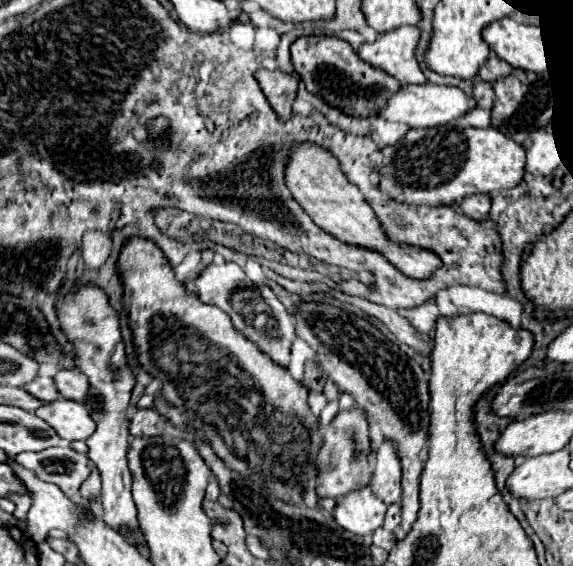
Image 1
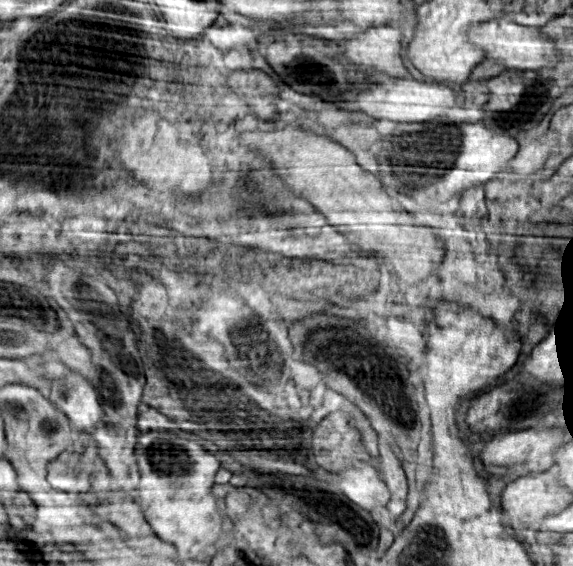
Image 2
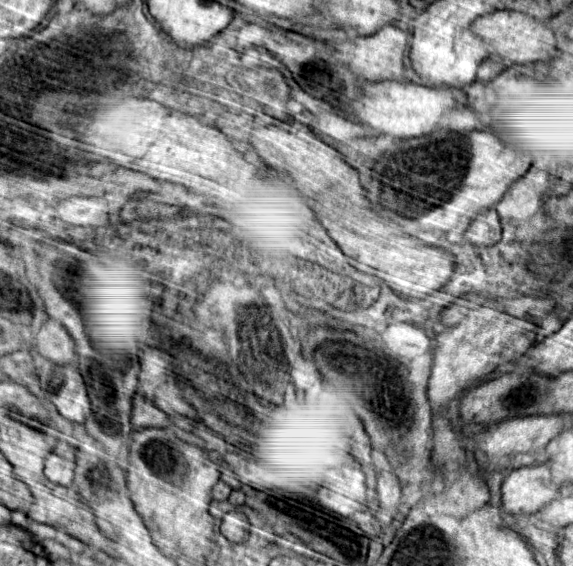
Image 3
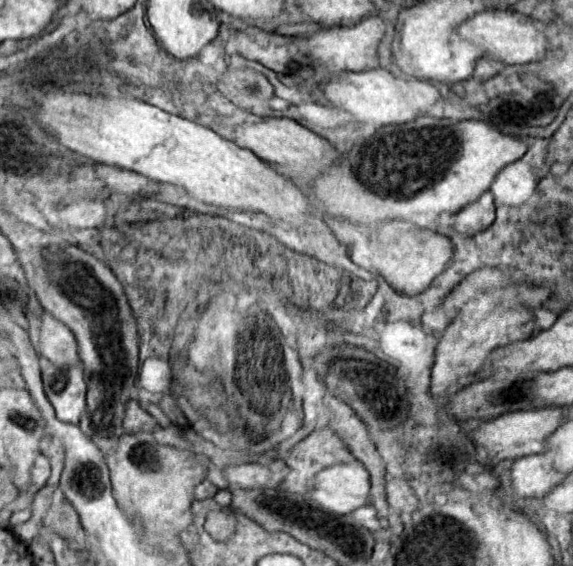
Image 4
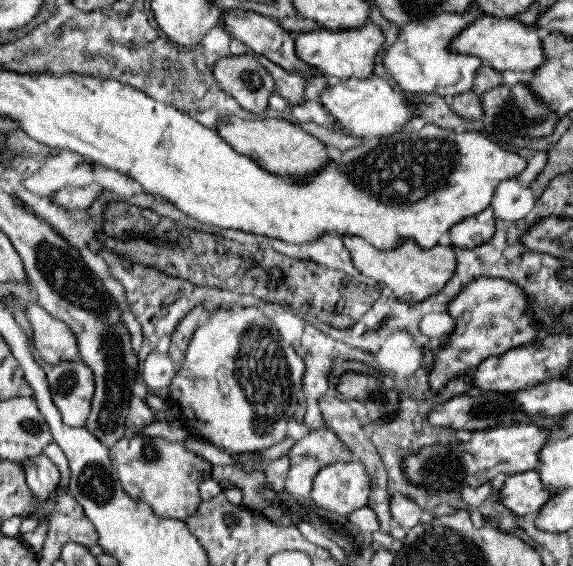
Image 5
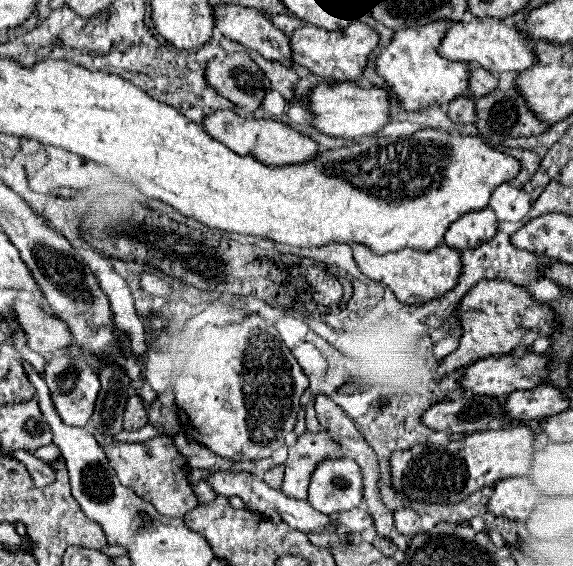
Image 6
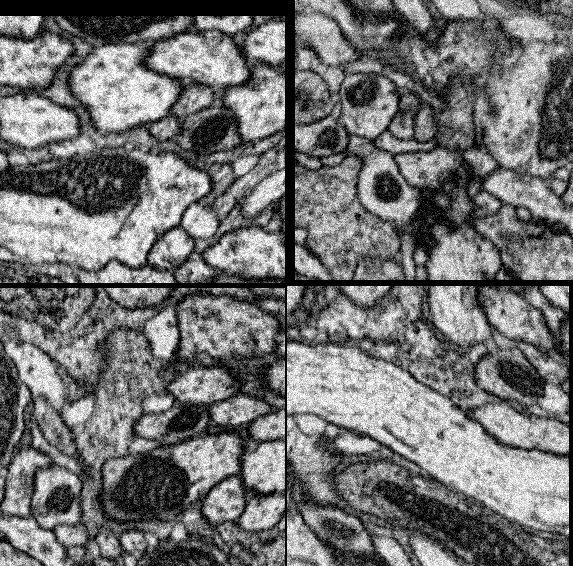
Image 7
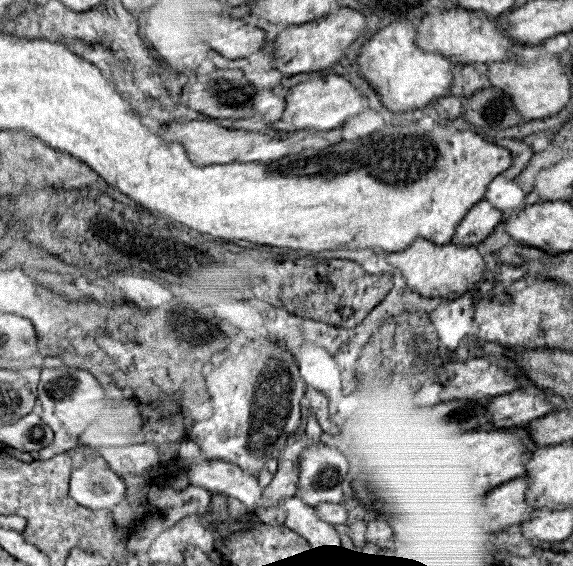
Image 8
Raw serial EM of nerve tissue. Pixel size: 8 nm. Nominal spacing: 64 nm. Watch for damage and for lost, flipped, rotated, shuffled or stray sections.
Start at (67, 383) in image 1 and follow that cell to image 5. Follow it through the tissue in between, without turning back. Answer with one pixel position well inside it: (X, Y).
(53, 339)

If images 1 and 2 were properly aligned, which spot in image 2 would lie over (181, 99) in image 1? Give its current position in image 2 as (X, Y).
(171, 105)

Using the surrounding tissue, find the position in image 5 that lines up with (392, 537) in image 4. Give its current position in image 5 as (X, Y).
(393, 542)

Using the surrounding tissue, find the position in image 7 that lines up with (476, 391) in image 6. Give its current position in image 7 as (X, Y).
(195, 396)

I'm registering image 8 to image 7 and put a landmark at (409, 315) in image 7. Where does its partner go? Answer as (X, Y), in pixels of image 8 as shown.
(125, 28)

